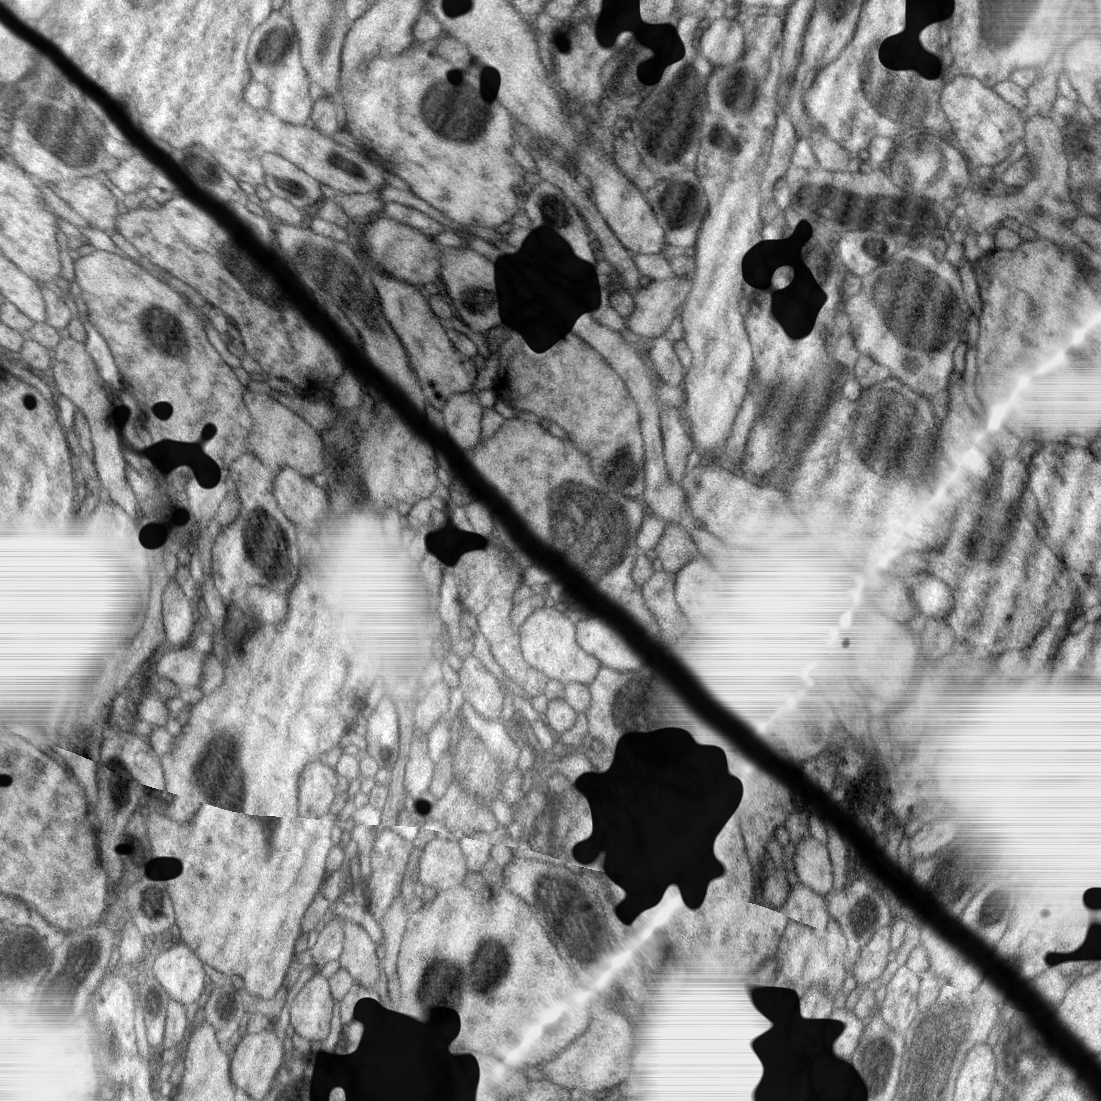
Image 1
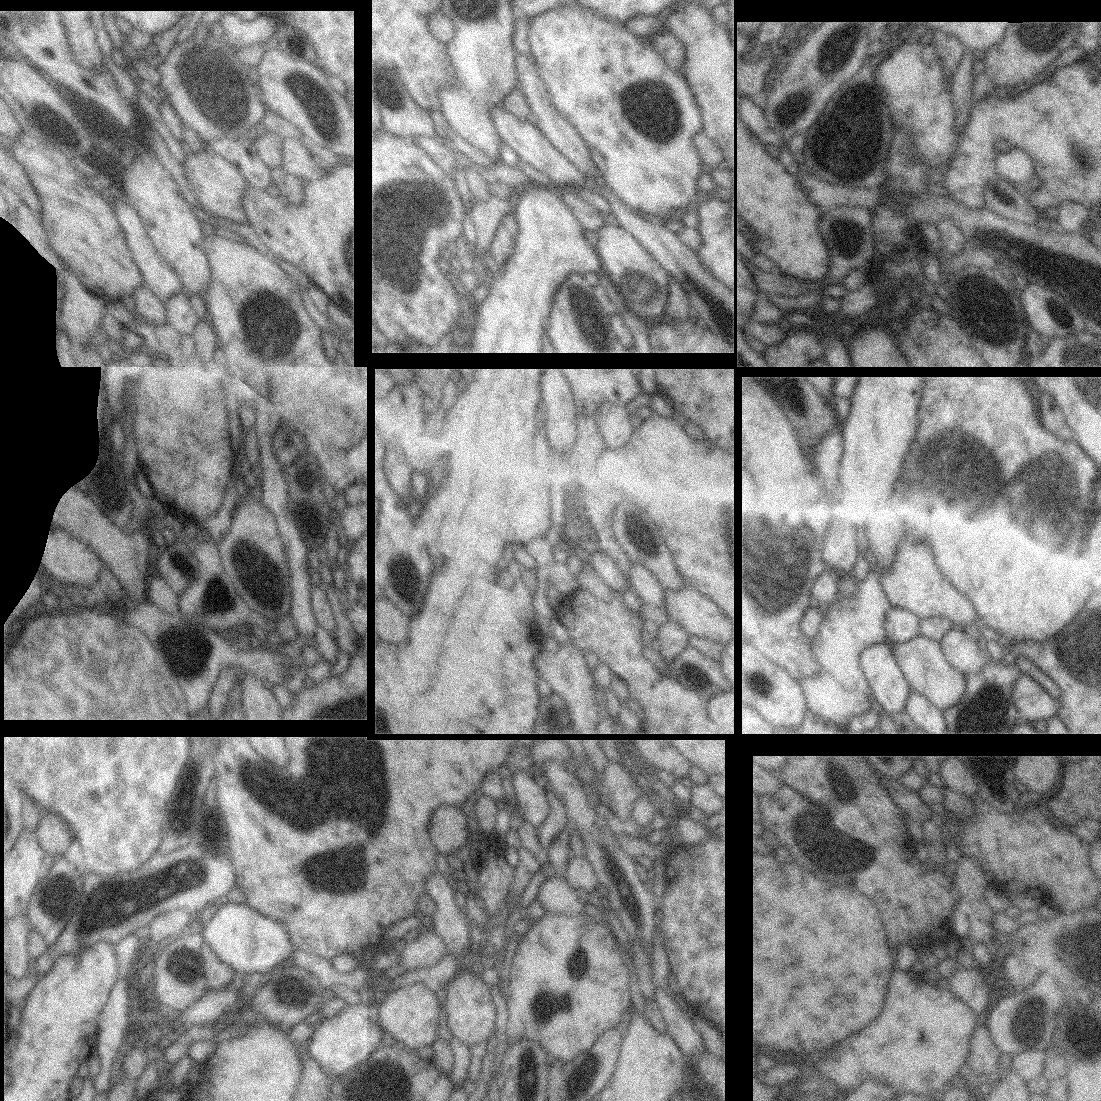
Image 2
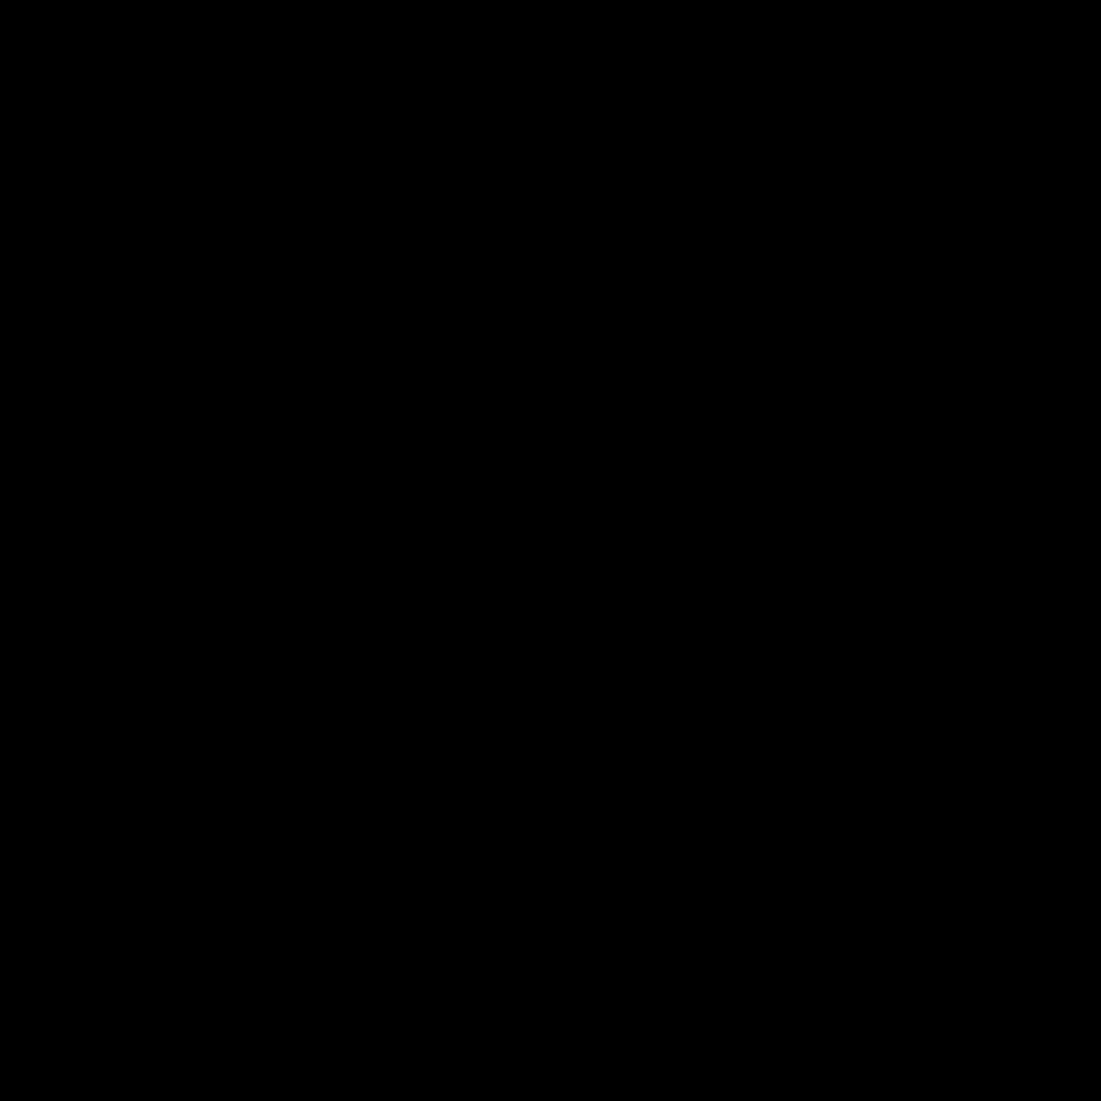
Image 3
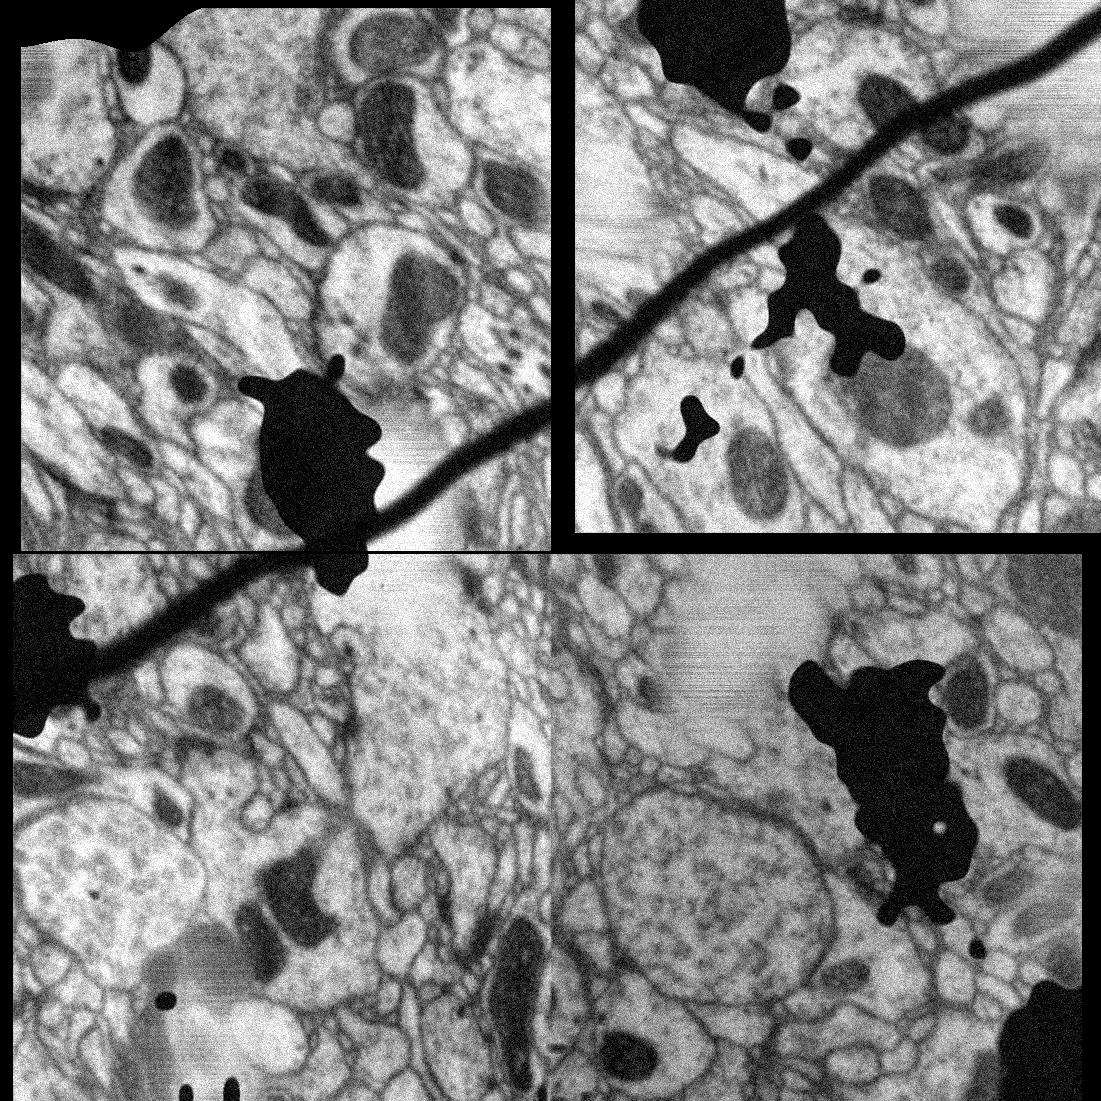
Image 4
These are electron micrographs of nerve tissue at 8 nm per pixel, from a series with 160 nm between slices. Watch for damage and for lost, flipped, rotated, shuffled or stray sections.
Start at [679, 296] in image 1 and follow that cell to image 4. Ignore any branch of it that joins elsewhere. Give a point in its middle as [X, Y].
[754, 313]

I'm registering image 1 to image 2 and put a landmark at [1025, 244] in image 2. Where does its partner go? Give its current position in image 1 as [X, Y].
[843, 194]

